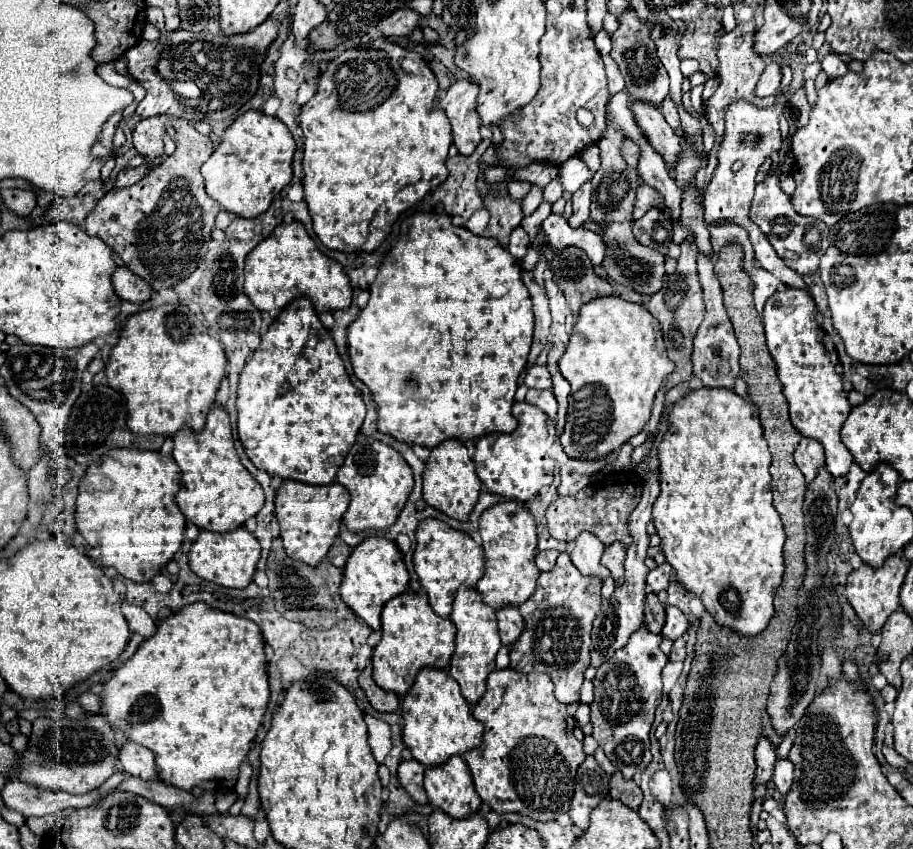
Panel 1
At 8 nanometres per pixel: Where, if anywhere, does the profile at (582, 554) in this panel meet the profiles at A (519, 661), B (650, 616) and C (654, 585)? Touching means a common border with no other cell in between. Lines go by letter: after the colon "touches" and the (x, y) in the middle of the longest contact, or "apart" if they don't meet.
A: touches (579, 570)
B: apart
C: apart

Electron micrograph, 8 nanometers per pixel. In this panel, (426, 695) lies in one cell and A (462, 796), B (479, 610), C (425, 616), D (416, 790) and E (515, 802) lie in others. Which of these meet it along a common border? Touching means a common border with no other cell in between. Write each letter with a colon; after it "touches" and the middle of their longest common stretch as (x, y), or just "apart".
A: touches (445, 762)
B: touches (459, 688)
C: touches (417, 674)
D: touches (419, 763)
E: touches (483, 732)

